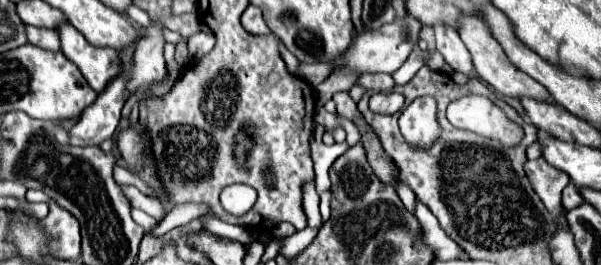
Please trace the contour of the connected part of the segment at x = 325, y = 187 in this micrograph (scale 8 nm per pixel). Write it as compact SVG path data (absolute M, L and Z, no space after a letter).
M316 128L316 132L312 132L312 138L310 138L310 148L312 148L312 160L314 160L314 172L316 172L316 192L324 194L324 192L330 190L328 168L332 166L332 162L340 154L344 154L348 150L348 142L326 146L322 142L320 128Z

